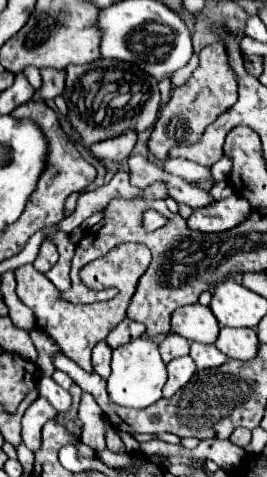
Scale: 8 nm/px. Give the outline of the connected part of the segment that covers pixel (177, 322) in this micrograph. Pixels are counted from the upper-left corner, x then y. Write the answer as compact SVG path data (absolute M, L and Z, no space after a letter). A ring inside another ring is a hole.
M197 302L193 306L181 306L173 312L171 330L187 340L211 344L217 340L219 322L209 306Z

